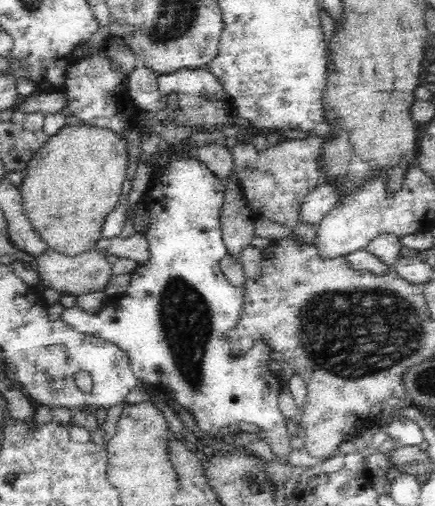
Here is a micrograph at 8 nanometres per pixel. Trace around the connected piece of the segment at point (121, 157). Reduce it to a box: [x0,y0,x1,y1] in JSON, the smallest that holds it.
[19,123,128,257]

